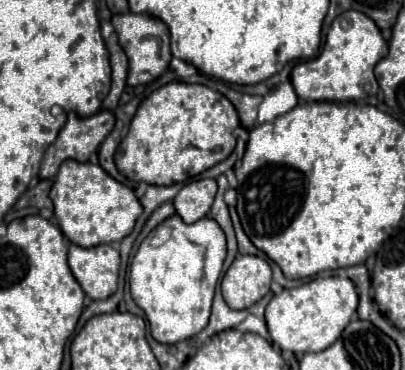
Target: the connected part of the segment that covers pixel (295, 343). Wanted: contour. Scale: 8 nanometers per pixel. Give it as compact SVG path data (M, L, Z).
M318 277L300 287L284 289L280 295L274 295L266 305L266 323L272 341L282 351L292 353L324 351L342 335L356 307L358 307L358 293L350 279Z

